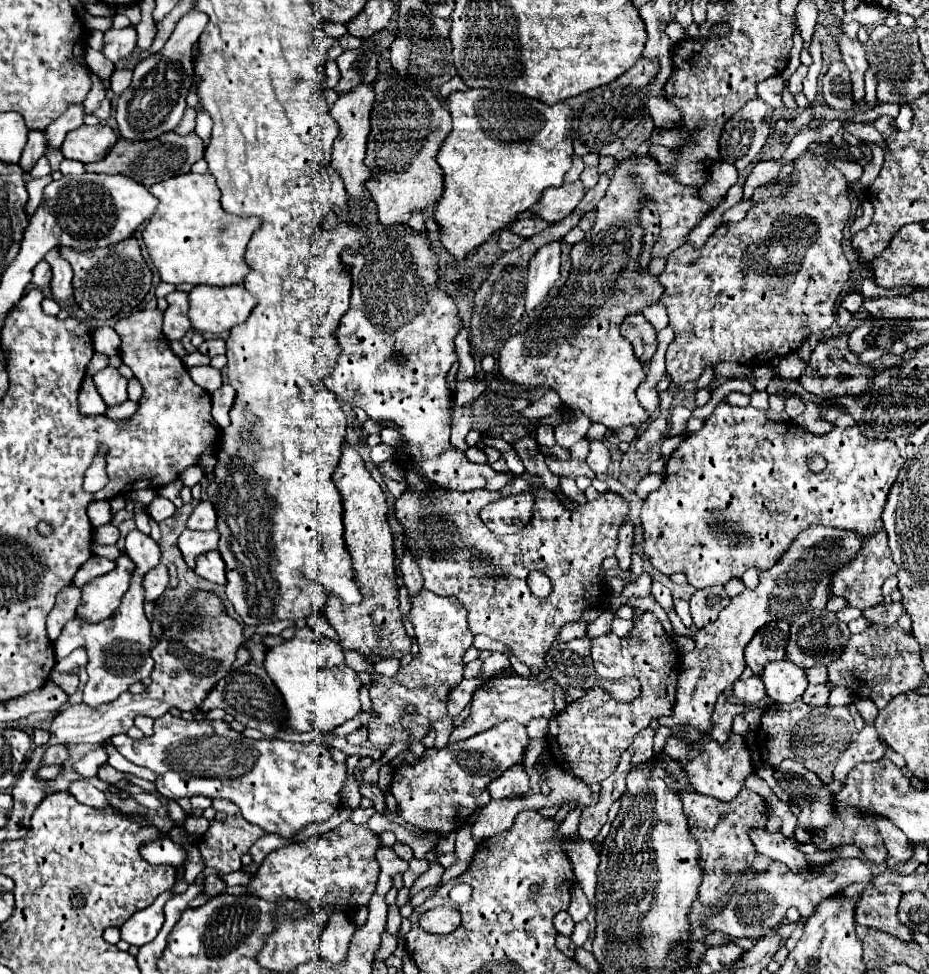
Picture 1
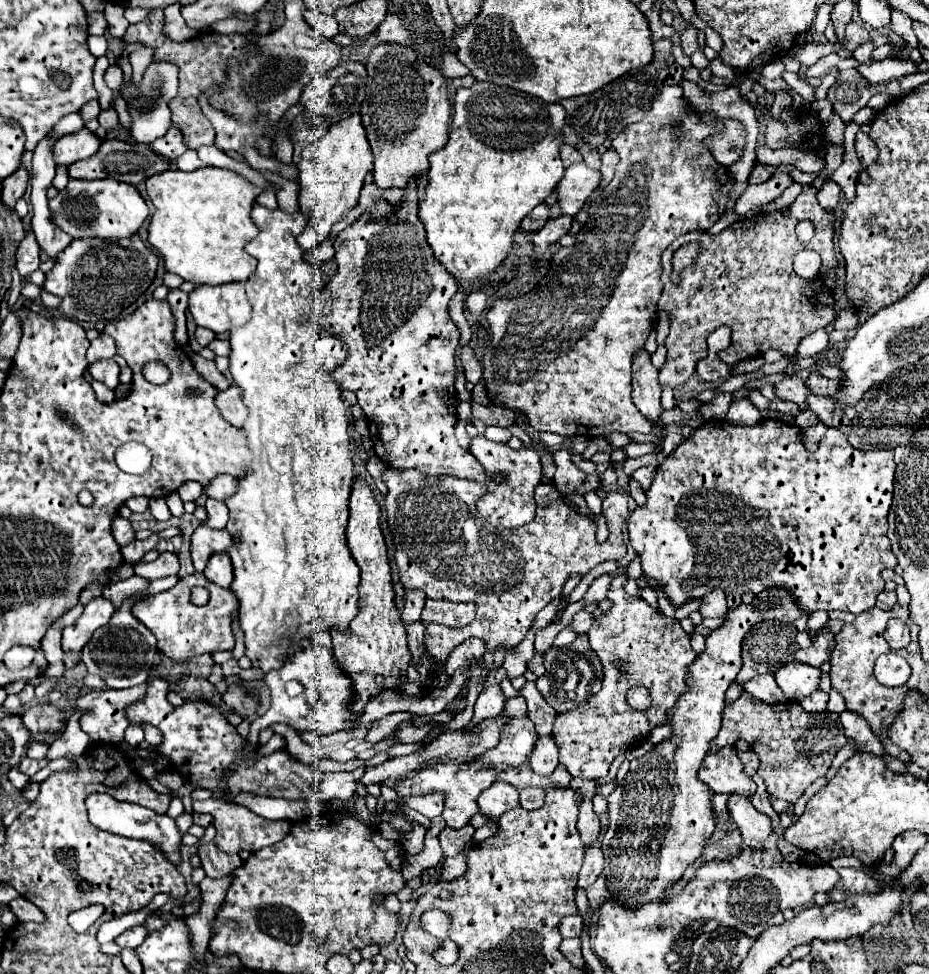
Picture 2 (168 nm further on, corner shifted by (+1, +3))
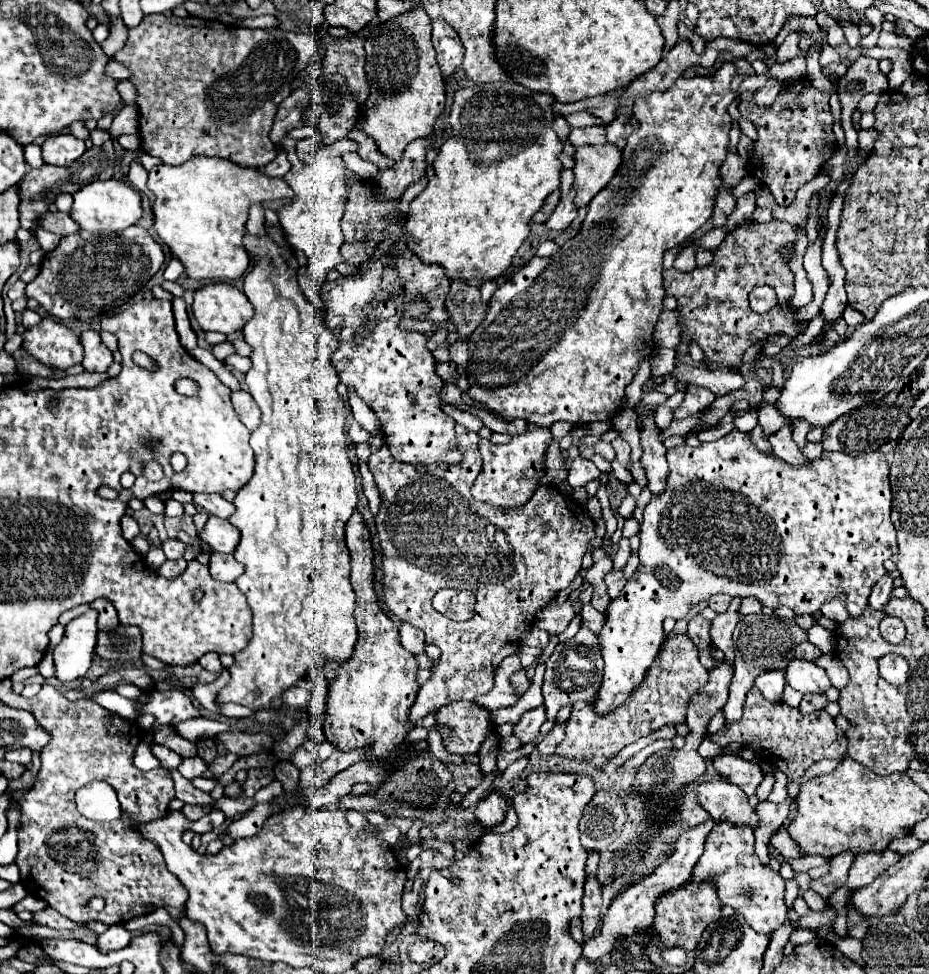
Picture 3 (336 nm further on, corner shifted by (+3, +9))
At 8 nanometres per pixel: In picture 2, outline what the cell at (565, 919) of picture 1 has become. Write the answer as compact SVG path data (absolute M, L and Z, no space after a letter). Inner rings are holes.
M577 914L577 916L569 916L567 920L561 922L561 934L563 938L579 938L583 930L583 918Z

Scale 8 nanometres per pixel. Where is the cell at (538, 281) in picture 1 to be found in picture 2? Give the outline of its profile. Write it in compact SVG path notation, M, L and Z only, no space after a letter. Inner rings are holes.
M561 214L559 218L549 218L547 224L545 224L539 232L533 234L535 254L541 256L541 254L549 248L551 242L555 242L555 240L559 240L563 234L567 234L569 228L571 228L571 220L573 220L573 218L567 216L567 214Z

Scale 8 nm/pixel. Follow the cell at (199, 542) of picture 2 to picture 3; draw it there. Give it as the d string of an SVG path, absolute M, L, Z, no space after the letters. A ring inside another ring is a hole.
M209 516L205 528L201 530L199 538L209 546L209 552L201 552L197 556L197 562L201 564L207 564L209 562L209 556L213 552L233 552L239 544L239 528L235 528L229 520L223 520L223 518L215 518L215 516Z

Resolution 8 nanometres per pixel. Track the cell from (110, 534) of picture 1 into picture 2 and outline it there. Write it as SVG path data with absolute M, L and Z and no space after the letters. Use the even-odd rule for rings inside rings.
M117 516L113 520L113 536L115 536L115 540L117 540L119 546L127 546L129 542L135 540L135 530L131 528L131 522L127 518Z

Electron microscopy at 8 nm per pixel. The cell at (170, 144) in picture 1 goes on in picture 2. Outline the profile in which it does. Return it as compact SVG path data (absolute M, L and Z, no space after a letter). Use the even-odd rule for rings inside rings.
M105 140L101 144L101 148L89 156L89 160L79 160L77 164L71 164L67 168L69 178L75 180L101 180L101 178L115 178L119 182L127 182L127 184L139 184L143 180L147 180L153 174L159 174L163 170L167 170L171 164L165 162L165 158L153 154L149 150L149 146L145 144L129 144L129 142L121 142L121 140Z

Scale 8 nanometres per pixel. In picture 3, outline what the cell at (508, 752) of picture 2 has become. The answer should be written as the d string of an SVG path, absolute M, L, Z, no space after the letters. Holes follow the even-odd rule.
M539 706L535 710L529 710L521 716L517 724L513 724L513 734L521 740L521 744L529 744L539 736L539 728L545 722L545 708Z

